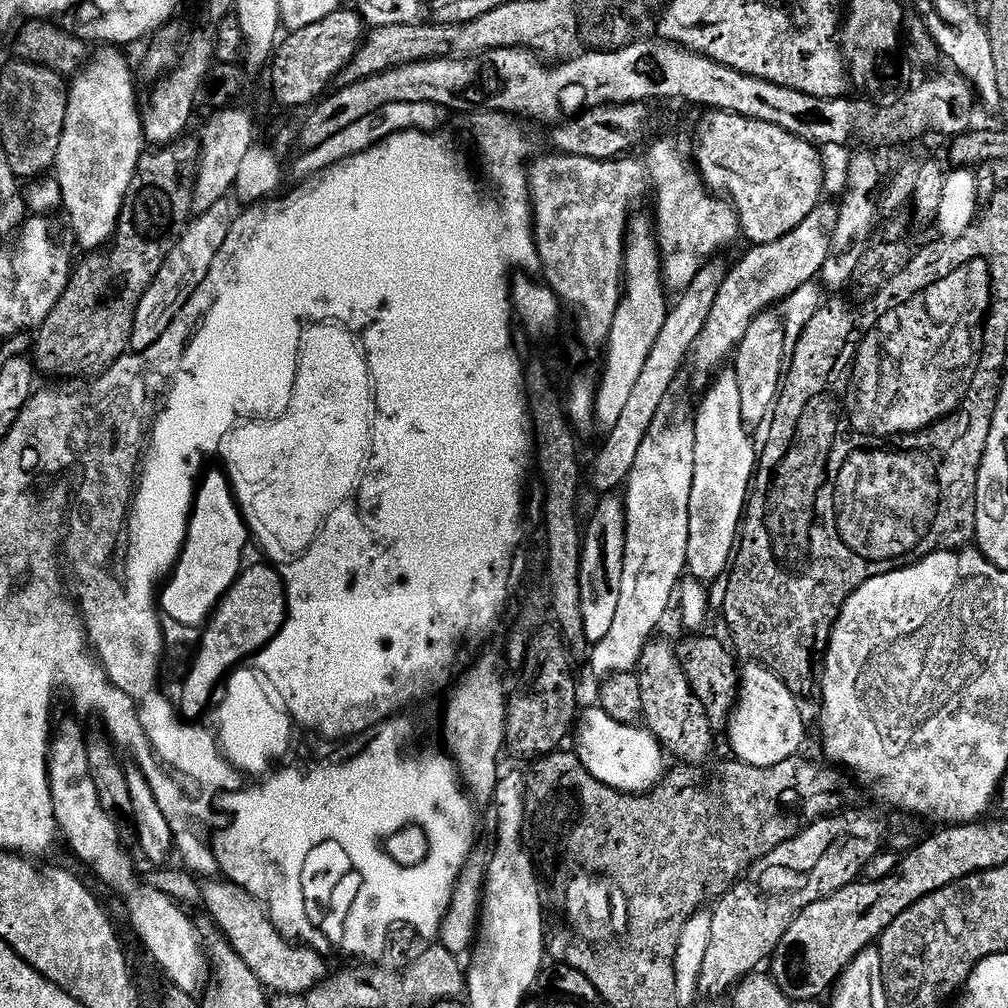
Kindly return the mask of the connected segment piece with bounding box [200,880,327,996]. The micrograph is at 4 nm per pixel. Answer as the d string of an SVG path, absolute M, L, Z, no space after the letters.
M210 880L201 889L200 898L204 900L204 906L213 922L222 930L227 945L234 949L235 953L242 958L244 965L258 978L261 987L274 990L273 993L289 996L307 995L311 993L327 975L326 968L321 958L316 954L310 954L306 950L296 950L292 945L285 942L286 939L272 925L263 907L253 901L244 888L229 884L225 880Z

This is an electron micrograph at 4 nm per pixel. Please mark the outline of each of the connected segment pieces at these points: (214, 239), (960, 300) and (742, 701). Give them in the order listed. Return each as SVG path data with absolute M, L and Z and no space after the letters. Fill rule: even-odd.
M220 201L206 212L199 213L184 228L180 238L155 275L154 282L144 291L139 306L133 312L128 348L131 353L142 354L166 332L173 318L179 314L182 306L192 296L194 290L205 281L210 266L226 240L229 227L234 219L227 206L227 201Z
M972 268L972 272L976 272L976 276L968 276L968 272L964 272L964 276L957 276L954 271L949 271L944 281L939 281L934 285L930 285L923 292L913 295L912 305L909 308L892 308L880 321L876 324L876 329L869 336L865 335L859 344L859 351L855 356L855 363L850 369L850 380L852 378L852 386L848 395L852 398L852 408L856 408L856 428L864 428L864 432L880 432L880 436L884 436L884 432L890 432L898 437L900 434L910 434L911 431L922 431L926 426L935 424L935 419L941 413L948 412L956 401L960 400L965 390L972 388L972 383L976 378L976 371L979 368L980 358L984 350L984 339L986 333L986 321L988 319L988 307L991 304L991 282L992 274L989 269L986 272L980 272L980 268Z
M747 663L739 677L738 699L728 720L730 746L739 763L766 769L797 755L806 736L800 702L768 668Z

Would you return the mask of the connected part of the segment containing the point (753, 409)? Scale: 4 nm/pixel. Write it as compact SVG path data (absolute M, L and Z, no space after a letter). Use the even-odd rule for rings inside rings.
M767 310L754 318L735 352L735 362L738 394L742 396L742 418L749 429L755 430L761 419L765 417L765 413L768 413L769 408L776 403L781 393L782 377L786 372L784 322L779 311Z

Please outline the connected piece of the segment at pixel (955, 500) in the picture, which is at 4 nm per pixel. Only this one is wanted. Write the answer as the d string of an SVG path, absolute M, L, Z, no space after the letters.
M974 404L974 412L970 412L972 418L972 436L966 438L966 446L962 448L962 454L950 456L946 460L944 472L948 472L950 482L954 482L954 490L944 490L946 500L938 506L938 511L933 518L933 526L928 540L929 554L934 555L940 551L963 551L976 541L977 534L977 484L980 473L980 452L986 438L986 412L978 412L978 404Z

